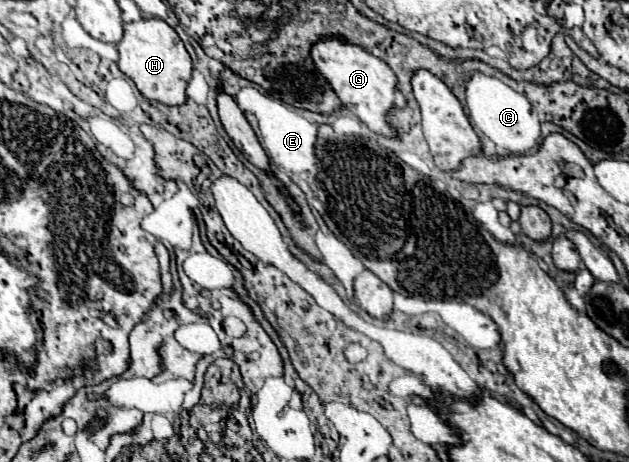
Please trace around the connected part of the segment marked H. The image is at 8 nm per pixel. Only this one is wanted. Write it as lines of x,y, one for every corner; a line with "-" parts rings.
150,18
124,24
124,38
118,42
118,68
134,80
142,96
168,106
182,106
186,102
186,86
192,76
192,60
180,36
164,20

